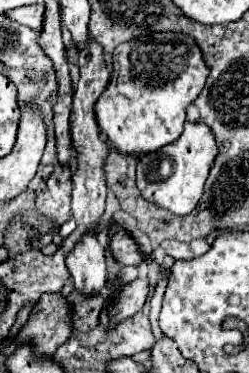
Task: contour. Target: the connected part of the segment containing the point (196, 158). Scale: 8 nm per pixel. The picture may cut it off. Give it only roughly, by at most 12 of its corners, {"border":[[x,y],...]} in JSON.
{"border":[[204,123],[138,159],[150,203],[188,215],[218,149]]}

